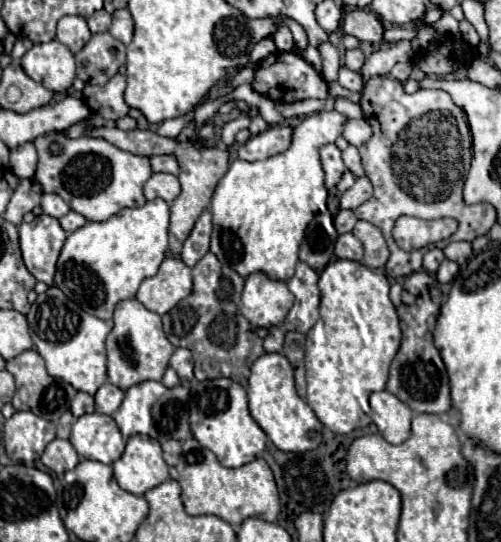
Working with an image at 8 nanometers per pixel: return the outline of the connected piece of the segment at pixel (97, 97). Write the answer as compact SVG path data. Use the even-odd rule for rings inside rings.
M118 73L106 85L86 85L84 103L104 119L118 121L128 115L130 107L124 101L126 79Z

